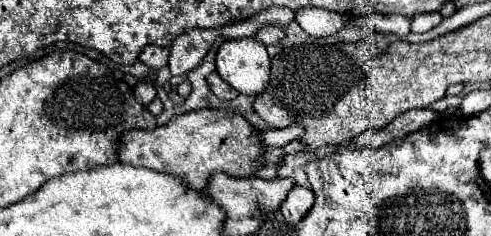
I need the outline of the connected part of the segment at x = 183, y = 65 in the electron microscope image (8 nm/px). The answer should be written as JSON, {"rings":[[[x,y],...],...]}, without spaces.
{"rings":[[[191,28],[179,34],[169,48],[169,68],[173,74],[185,74],[187,70],[201,64],[211,44],[221,34],[221,28]]]}

